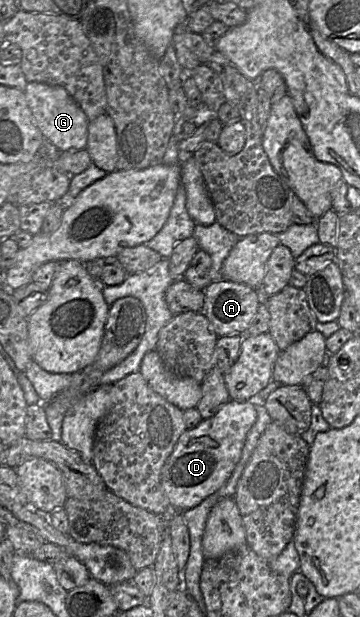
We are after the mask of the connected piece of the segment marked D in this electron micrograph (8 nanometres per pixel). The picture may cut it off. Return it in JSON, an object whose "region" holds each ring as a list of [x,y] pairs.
{"region":[[[229,400],[218,412],[179,437],[161,470],[161,485],[172,511],[184,511],[198,506],[216,492],[231,476],[239,462],[246,436],[257,419],[253,401]]]}

